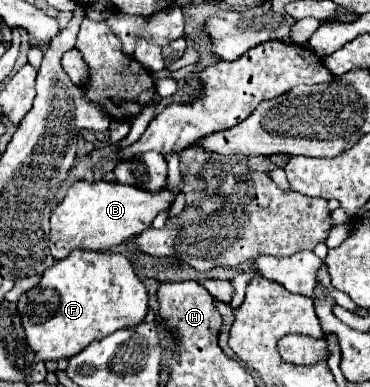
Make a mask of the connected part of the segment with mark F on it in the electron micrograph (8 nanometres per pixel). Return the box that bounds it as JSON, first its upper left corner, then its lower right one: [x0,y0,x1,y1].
[19,250,147,360]

